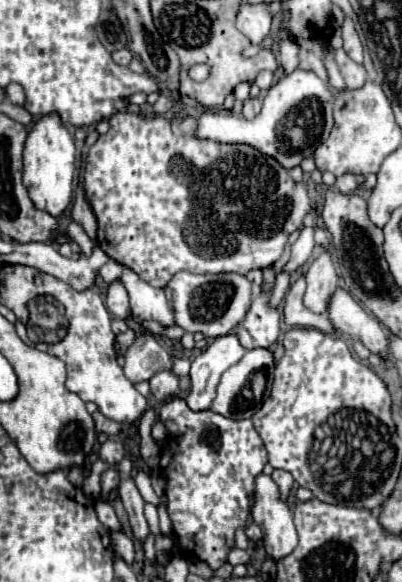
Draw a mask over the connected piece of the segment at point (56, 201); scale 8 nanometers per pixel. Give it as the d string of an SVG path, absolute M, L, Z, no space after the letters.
M57 113L41 117L29 131L23 151L23 185L27 187L33 205L41 211L47 211L53 217L61 217L73 197L73 173L75 173L73 137L63 127Z

